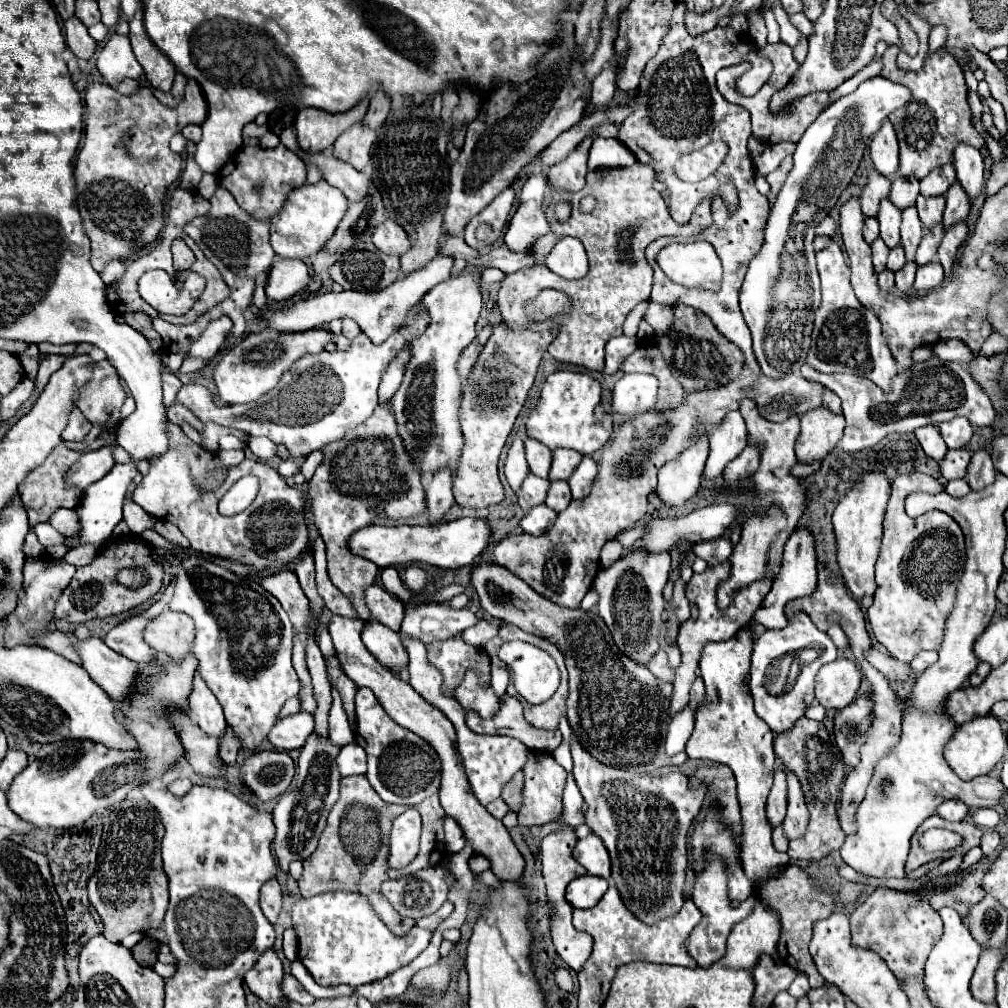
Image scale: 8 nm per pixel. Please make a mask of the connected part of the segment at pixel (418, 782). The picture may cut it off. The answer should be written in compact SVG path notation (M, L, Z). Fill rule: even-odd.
M368 688L357 689L355 712L358 722L356 742L364 746L368 756L366 778L384 802L416 806L424 798L440 790L440 770L442 770L440 758L424 738L398 726L390 716L386 716L386 710ZM392 746L402 746L402 748L392 748Z

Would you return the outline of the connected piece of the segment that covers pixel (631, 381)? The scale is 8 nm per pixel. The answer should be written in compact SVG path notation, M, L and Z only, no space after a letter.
M626 374L626 376L622 376L612 390L610 414L614 416L614 424L622 426L624 422L634 420L640 414L650 412L656 404L656 392L658 392L658 380L650 374Z

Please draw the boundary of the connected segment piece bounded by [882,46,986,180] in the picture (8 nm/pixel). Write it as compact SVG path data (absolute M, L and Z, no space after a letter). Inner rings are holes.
M890 46L884 56L884 70L882 76L904 84L912 90L912 102L904 108L892 112L888 118L896 128L898 142L900 142L900 170L902 178L914 176L916 180L926 178L930 170L954 162L954 148L958 142L966 142L974 148L982 148L986 142L980 132L976 132L970 124L970 106L968 106L968 88L964 82L962 68L958 66L956 58L948 50L934 50L924 60L922 70L906 72L896 66L894 62L894 46Z

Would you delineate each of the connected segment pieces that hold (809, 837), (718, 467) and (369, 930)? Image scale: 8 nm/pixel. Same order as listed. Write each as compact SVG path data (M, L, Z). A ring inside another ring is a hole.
M802 716L794 728L786 730L786 734L774 736L774 754L778 760L782 760L782 764L786 768L796 772L798 780L802 782L802 790L804 790L808 810L810 810L810 822L808 822L806 834L798 840L792 840L790 848L786 852L790 856L790 860L820 862L830 852L840 850L840 846L844 844L846 834L842 832L842 828L838 824L836 794L840 792L840 784L846 778L846 766L836 748L838 746L830 740L824 724L808 720L806 716Z
M730 412L722 426L714 428L708 436L710 454L704 466L704 480L718 478L728 462L732 462L746 448L746 424L740 412Z
M324 892L314 898L298 898L292 906L292 930L298 938L298 960L306 967L310 976L320 986L362 986L386 978L394 970L410 964L430 942L432 932L422 928L412 928L404 936L392 934L386 924L374 912L370 900L358 892Z

